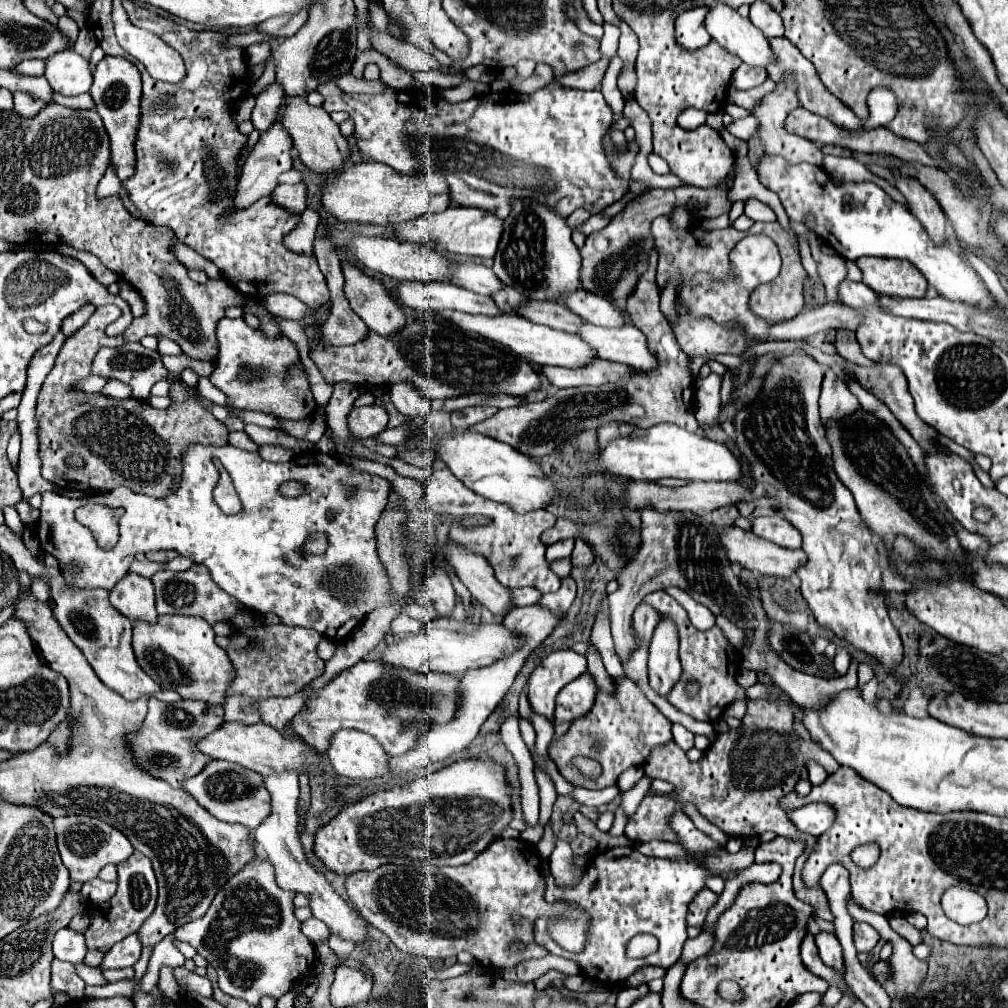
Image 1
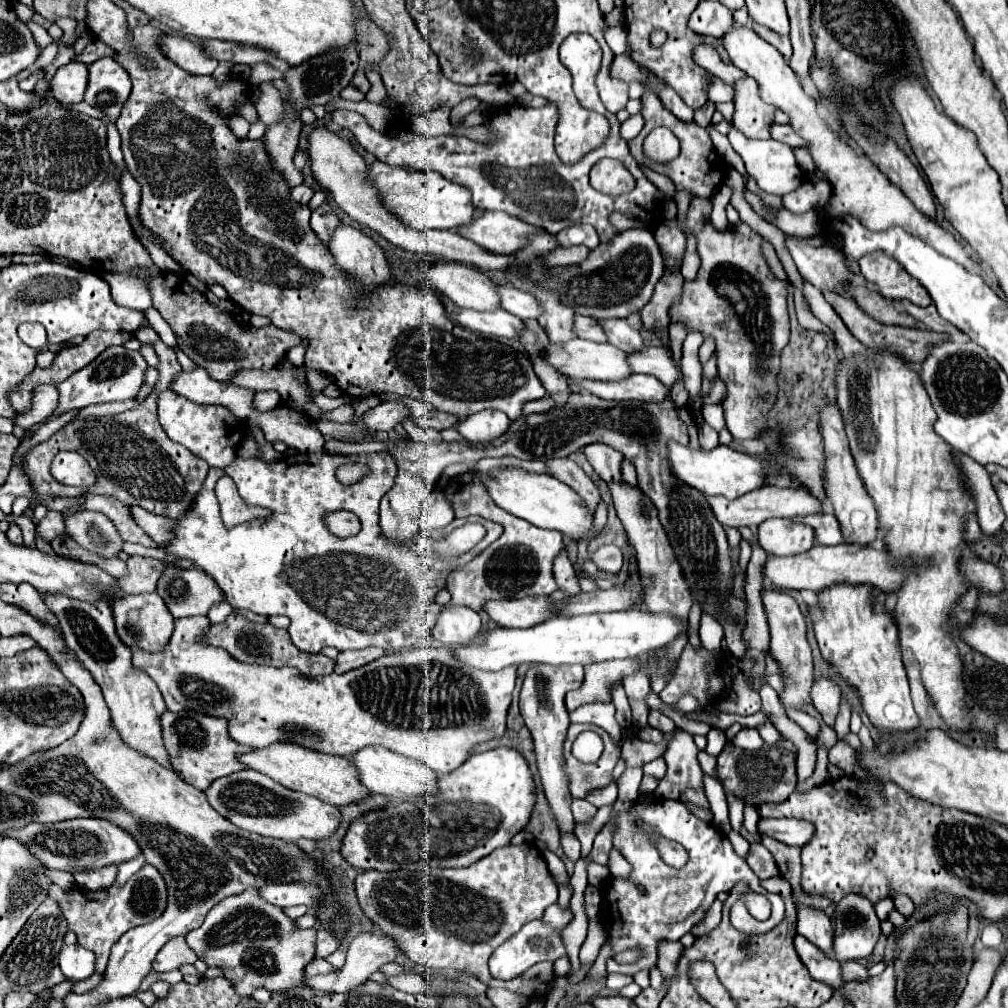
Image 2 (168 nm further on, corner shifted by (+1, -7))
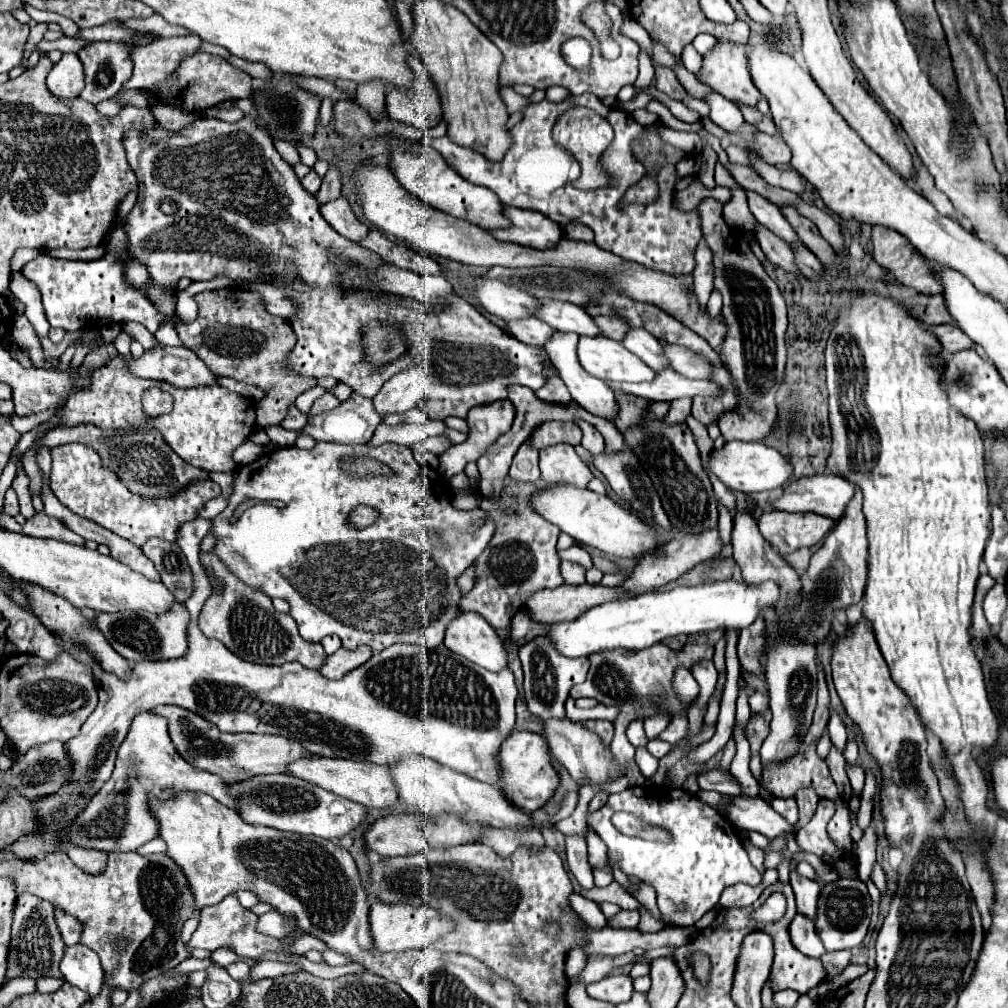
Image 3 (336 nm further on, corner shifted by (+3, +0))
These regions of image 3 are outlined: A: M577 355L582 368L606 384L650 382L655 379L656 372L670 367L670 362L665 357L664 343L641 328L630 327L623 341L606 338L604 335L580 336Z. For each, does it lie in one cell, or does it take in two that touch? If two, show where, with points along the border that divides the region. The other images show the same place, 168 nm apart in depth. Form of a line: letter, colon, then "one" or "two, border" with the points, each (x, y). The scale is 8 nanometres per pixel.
A: two, border (622, 341), (630, 351), (640, 357), (655, 372)

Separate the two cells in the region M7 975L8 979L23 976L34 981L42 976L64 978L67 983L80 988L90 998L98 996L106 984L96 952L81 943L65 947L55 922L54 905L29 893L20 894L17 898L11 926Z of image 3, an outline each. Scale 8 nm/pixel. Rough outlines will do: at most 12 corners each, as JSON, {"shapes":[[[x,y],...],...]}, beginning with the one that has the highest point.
{"shapes":[[[18,895],[8,979],[64,978],[54,905]],[[65,947],[60,970],[90,998],[106,984],[96,952]]]}

